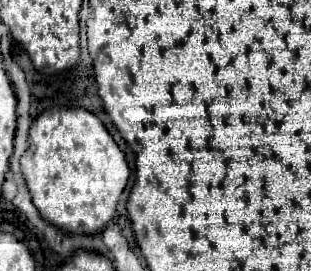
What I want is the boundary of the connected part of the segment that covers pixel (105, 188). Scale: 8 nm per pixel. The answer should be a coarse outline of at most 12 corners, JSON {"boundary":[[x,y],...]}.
{"boundary":[[52,108],[20,166],[40,216],[110,224],[130,168],[84,108]]}

